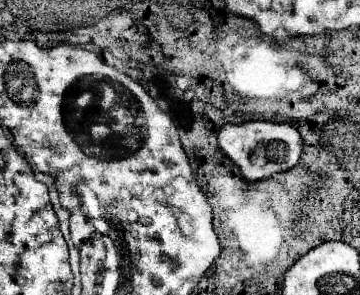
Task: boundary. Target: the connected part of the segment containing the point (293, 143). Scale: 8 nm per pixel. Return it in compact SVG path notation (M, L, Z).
M248 121L240 125L224 125L216 133L220 149L240 167L246 181L268 179L274 173L292 169L302 155L302 139L294 125L272 121Z

